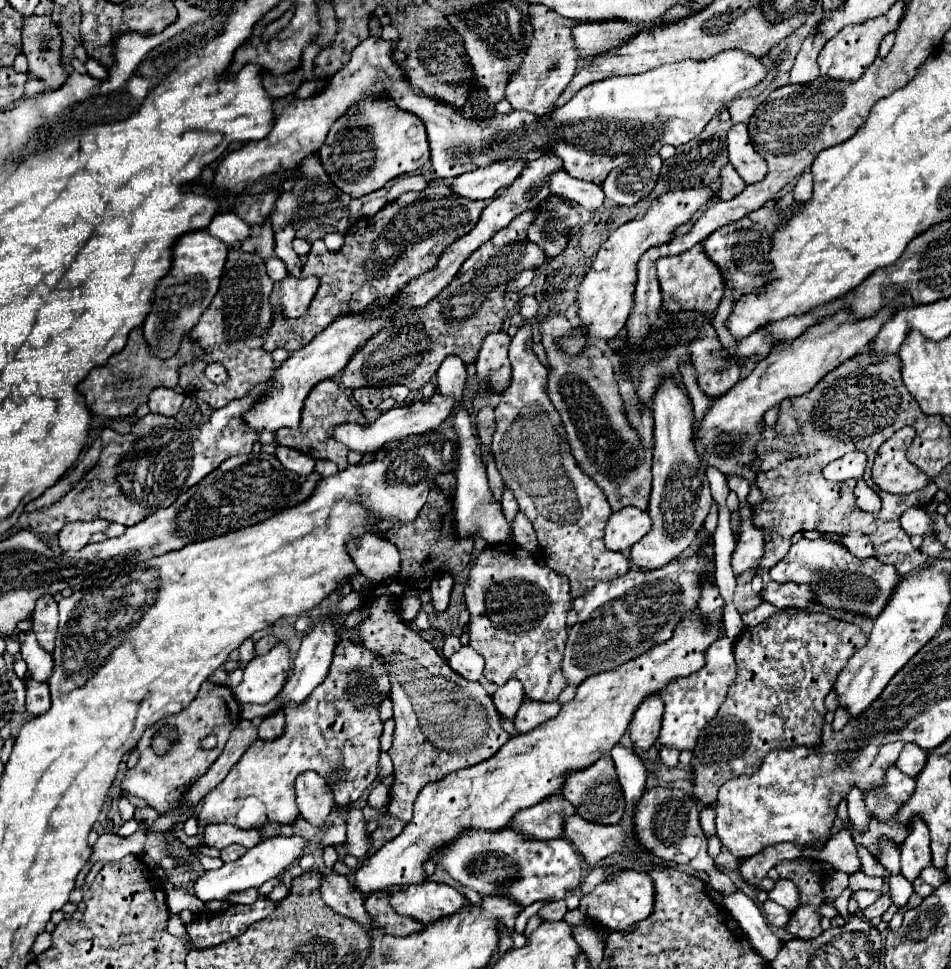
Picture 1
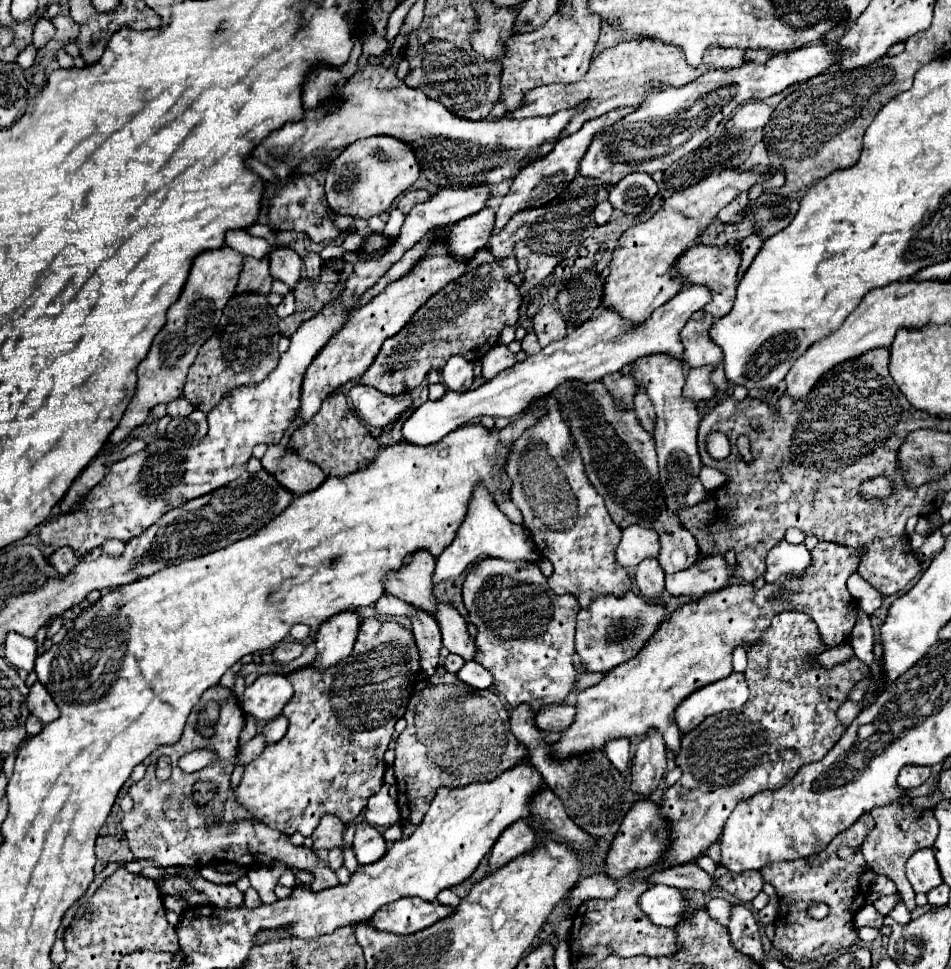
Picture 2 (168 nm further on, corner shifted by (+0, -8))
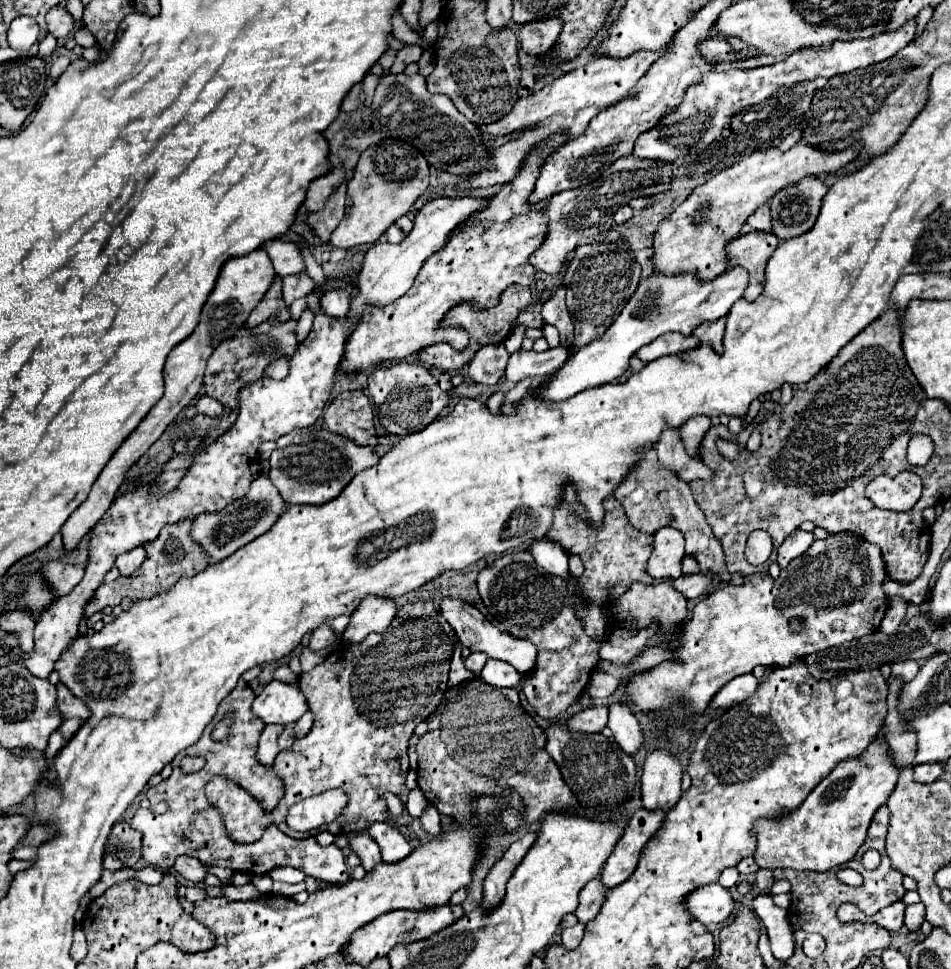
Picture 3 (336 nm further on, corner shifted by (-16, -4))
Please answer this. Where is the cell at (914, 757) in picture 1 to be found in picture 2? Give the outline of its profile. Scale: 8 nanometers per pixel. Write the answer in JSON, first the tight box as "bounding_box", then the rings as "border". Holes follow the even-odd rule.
{"bounding_box":[898,766,930,790],"border":[[[904,766],[898,774],[898,786],[908,790],[924,784],[928,776],[930,776],[930,766]]]}

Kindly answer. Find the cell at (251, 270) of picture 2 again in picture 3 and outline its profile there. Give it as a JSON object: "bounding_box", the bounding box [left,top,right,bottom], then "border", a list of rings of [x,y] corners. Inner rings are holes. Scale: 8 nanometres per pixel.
{"bounding_box":[246,276,290,326],"border":[[[280,276],[274,278],[274,282],[270,284],[264,298],[254,306],[254,310],[248,316],[246,326],[256,326],[256,324],[268,320],[268,316],[272,316],[272,314],[278,314],[282,320],[288,320],[288,316],[290,316],[290,310],[282,298],[282,278]]]}

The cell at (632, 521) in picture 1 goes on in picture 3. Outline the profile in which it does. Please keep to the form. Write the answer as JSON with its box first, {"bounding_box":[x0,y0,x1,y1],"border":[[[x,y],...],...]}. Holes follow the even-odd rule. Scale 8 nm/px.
{"bounding_box":[648,528,684,580],"border":[[[660,528],[654,532],[654,544],[652,544],[652,554],[648,558],[648,574],[656,580],[662,580],[664,576],[668,578],[678,578],[682,574],[680,562],[684,556],[684,536],[676,528]]]}

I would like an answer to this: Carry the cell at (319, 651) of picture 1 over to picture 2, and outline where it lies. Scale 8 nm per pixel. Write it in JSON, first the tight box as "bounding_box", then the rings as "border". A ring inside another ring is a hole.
{"bounding_box":[310,610,362,670],"border":[[[346,610],[342,614],[332,616],[330,620],[326,620],[320,626],[318,638],[314,642],[318,656],[310,666],[324,670],[324,668],[330,668],[330,666],[338,664],[340,660],[344,660],[354,648],[360,624],[362,624],[360,616],[352,610]]]}

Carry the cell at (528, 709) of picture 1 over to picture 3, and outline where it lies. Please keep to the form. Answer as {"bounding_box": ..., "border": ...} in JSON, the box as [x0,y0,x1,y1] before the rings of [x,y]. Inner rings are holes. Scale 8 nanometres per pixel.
{"bounding_box":[566,706,608,732],"border":[[[594,706],[594,708],[584,708],[576,712],[568,722],[566,728],[570,732],[600,732],[608,722],[608,708],[606,706]]]}

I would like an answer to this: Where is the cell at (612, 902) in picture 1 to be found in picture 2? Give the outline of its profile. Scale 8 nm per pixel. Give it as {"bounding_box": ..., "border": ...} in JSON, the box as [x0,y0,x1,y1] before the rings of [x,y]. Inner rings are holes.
{"bounding_box":[640,884,686,926],"border":[[[656,884],[640,896],[640,908],[658,926],[676,926],[686,912],[686,896],[670,886]]]}

